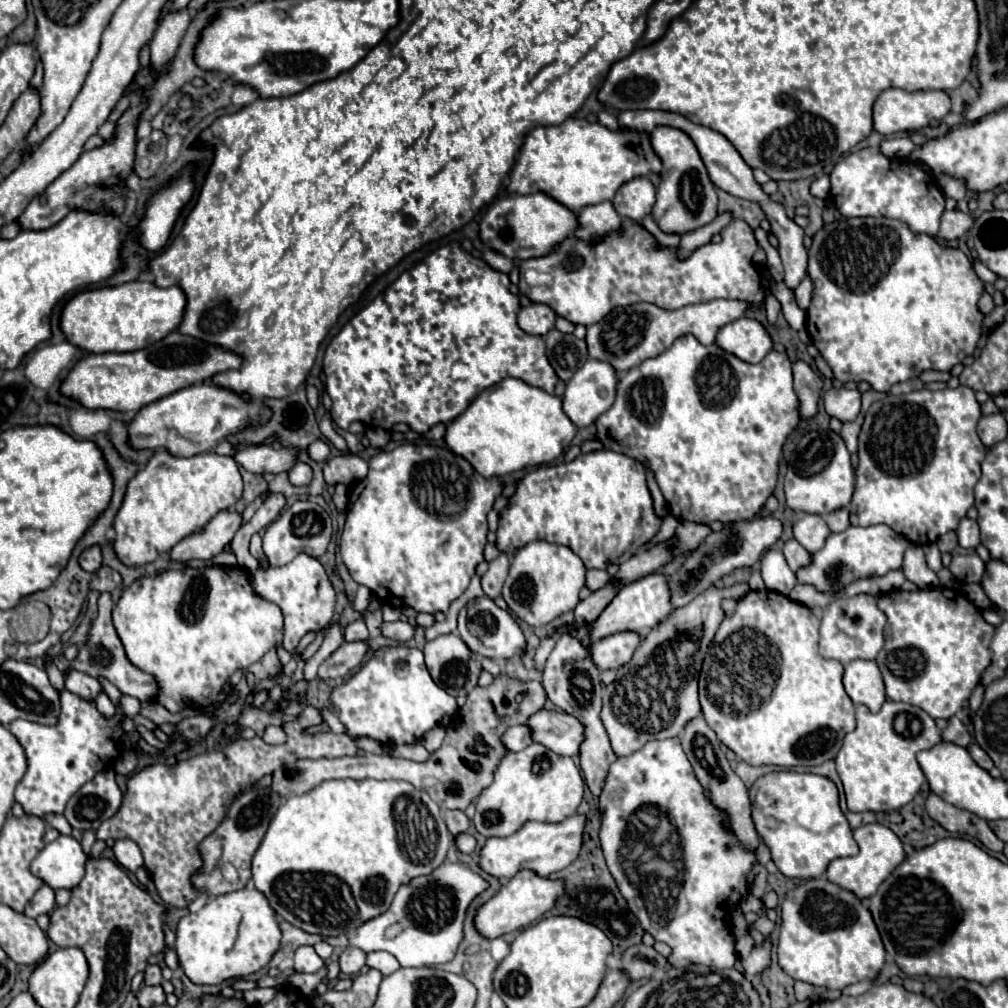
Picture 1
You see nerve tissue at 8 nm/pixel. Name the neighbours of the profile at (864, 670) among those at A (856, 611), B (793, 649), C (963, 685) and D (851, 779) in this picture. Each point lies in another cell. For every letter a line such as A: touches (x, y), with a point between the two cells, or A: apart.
A: touches (859, 659)
B: touches (845, 688)
C: touches (882, 678)
D: touches (869, 708)

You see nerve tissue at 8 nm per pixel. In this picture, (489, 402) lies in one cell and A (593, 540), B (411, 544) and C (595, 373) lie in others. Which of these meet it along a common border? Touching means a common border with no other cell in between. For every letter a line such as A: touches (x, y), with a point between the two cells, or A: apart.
A: touches (542, 464)
B: touches (471, 464)
C: touches (567, 414)

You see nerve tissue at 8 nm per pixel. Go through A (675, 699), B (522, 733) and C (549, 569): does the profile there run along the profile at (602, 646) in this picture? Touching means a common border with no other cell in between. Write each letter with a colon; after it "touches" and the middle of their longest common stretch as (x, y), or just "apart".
A: touches (632, 653)
B: apart
C: apart

